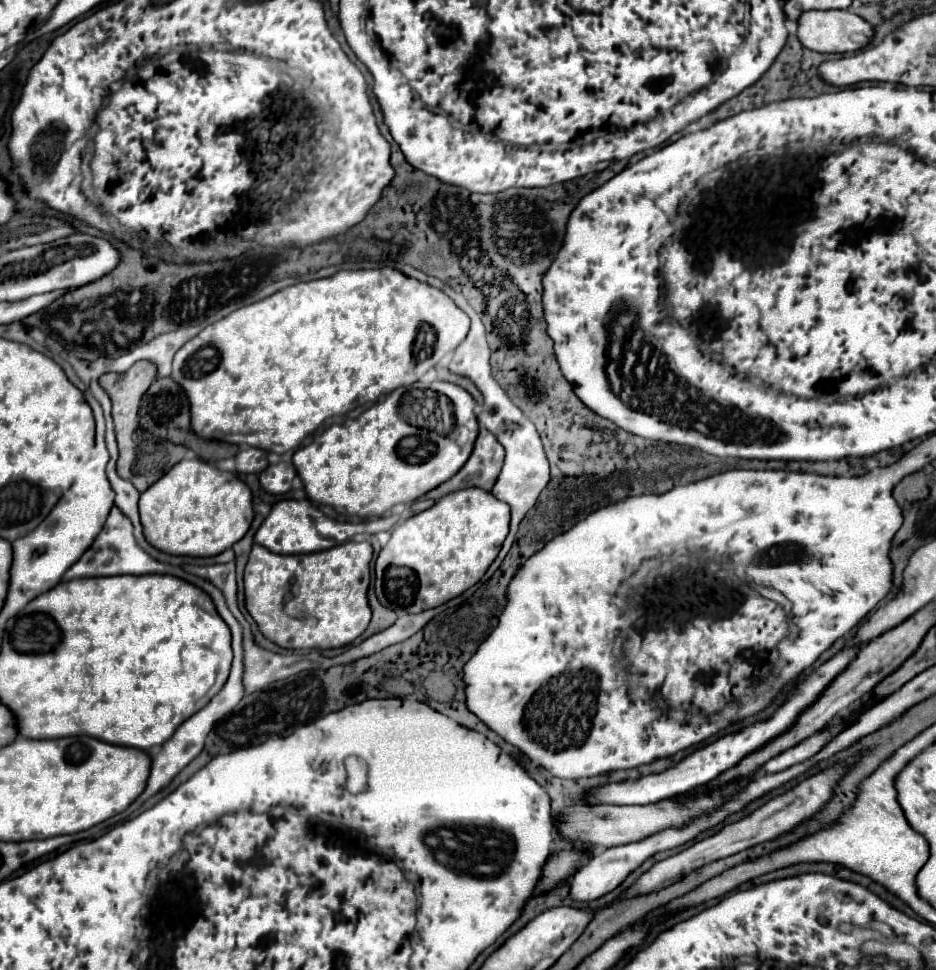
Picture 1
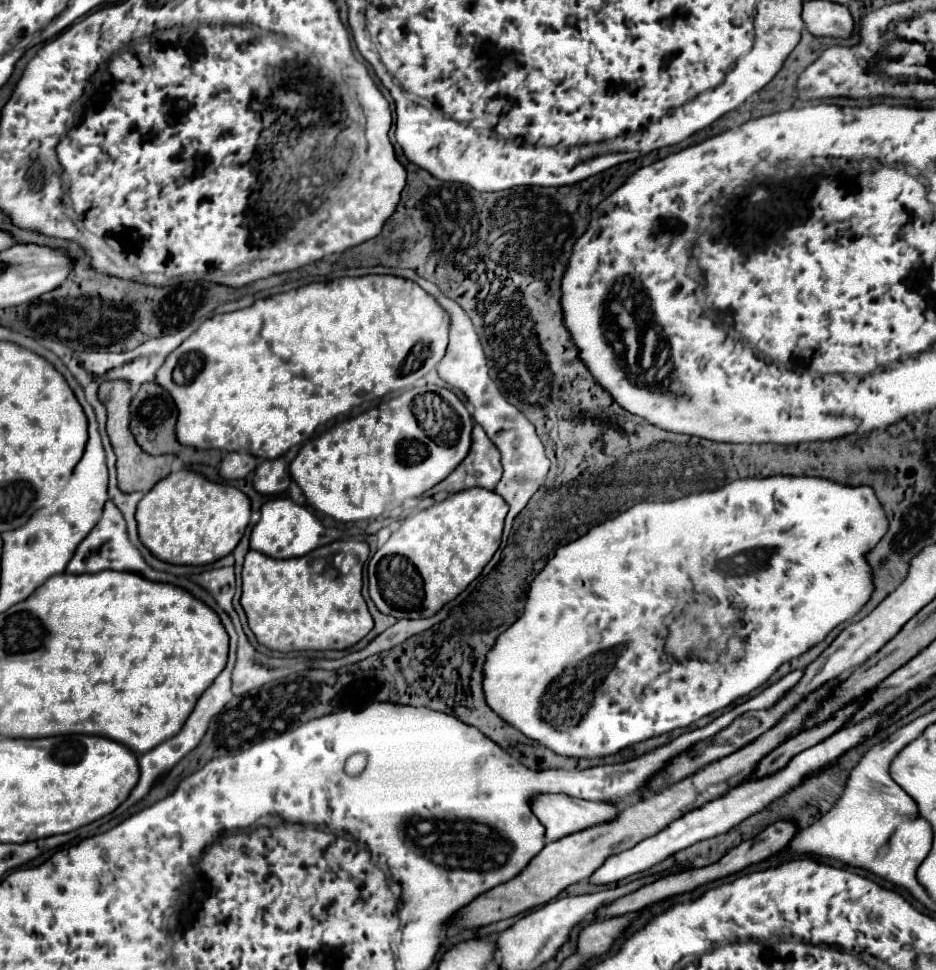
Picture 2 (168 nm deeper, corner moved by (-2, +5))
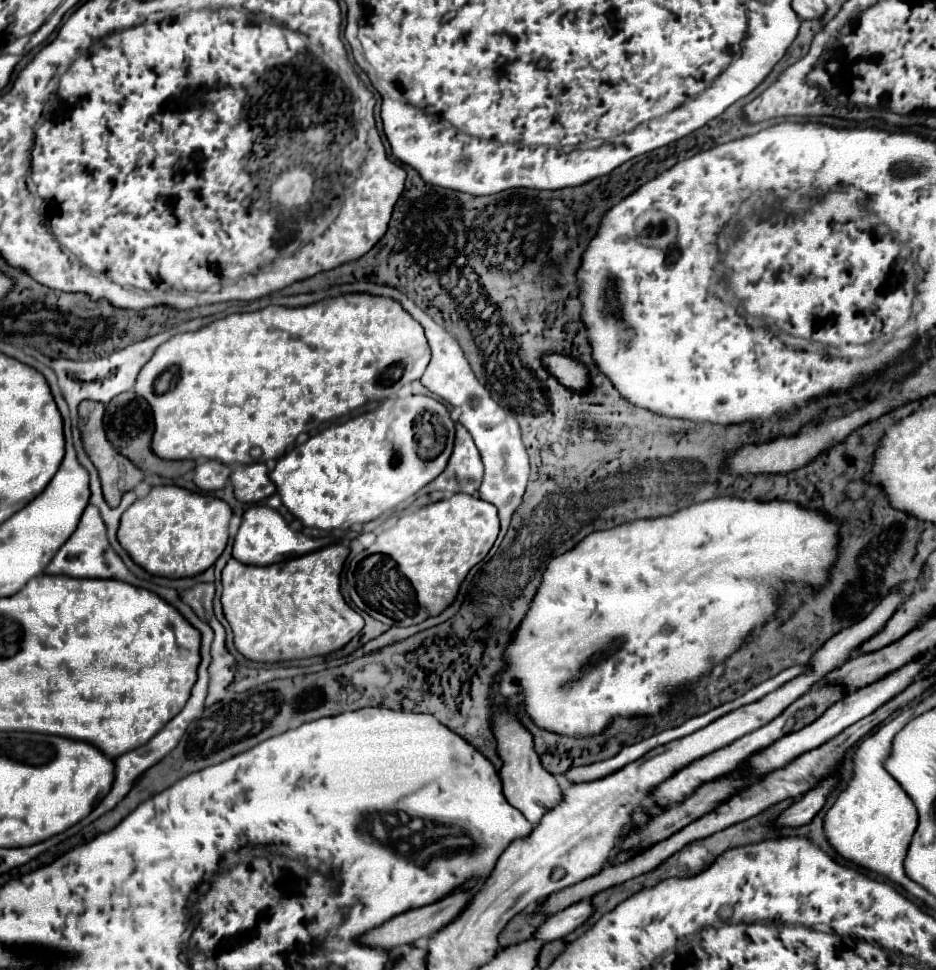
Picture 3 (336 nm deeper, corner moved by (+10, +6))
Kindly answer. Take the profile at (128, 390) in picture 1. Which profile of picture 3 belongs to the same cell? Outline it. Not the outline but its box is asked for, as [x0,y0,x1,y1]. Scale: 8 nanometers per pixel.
[78,400,144,508]

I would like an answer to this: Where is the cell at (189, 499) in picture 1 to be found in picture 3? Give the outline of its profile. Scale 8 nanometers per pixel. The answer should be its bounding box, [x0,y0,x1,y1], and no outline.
[118,486,230,578]

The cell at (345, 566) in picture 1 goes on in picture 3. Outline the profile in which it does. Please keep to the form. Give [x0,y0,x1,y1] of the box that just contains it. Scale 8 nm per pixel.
[222,544,364,662]

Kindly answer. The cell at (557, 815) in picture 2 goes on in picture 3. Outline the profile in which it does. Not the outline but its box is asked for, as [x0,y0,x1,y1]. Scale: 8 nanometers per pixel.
[492,712,562,826]

